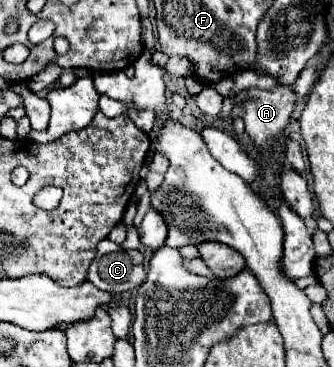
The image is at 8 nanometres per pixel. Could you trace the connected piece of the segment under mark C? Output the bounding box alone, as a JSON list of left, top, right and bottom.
[87,238,145,292]

